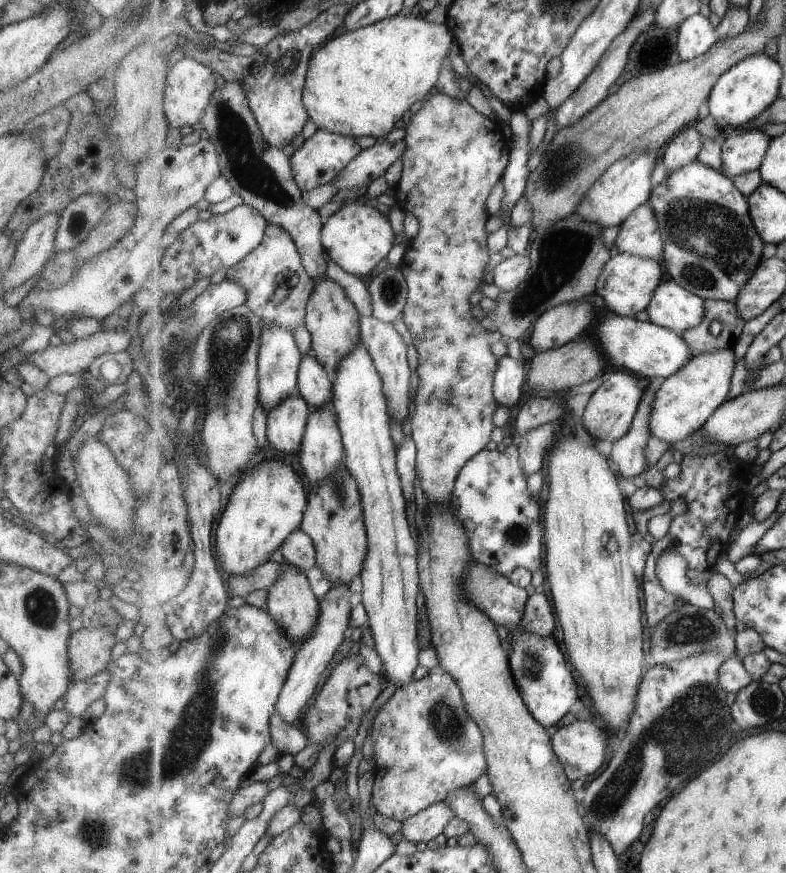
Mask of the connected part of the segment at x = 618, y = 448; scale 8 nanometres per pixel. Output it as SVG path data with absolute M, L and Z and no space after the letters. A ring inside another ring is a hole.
M649 381L646 397L642 398L630 432L613 443L609 457L617 463L621 480L631 478L631 476L642 476L645 466L649 464L644 452L652 437L651 415L656 392L660 386L660 381Z

